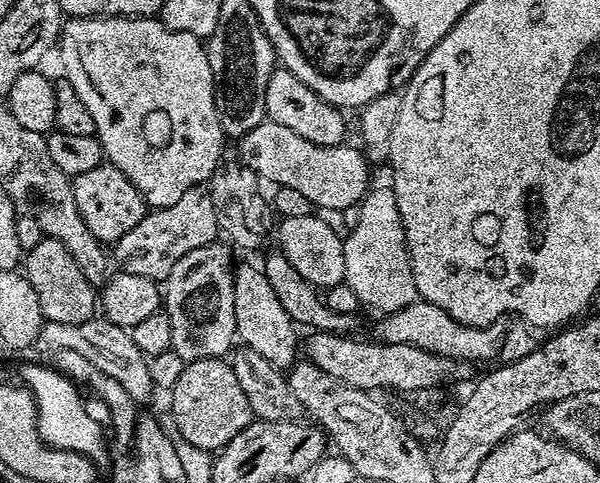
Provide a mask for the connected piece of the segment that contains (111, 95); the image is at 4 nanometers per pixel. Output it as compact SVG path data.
M155 16L145 18L67 18L63 23L63 29L59 32L57 54L58 50L59 62L63 65L62 77L69 84L73 84L73 92L77 92L77 96L81 96L81 104L85 104L85 108L89 108L89 116L93 116L95 125L94 135L101 144L104 159L119 169L135 185L137 192L141 192L141 196L147 201L148 207L158 208L177 204L177 200L181 200L181 196L185 196L185 192L189 192L189 188L203 186L219 169L224 161L223 141L225 141L225 135L215 107L213 68L209 68L209 56L204 39L193 36L189 32L173 32L169 28L165 28L165 24Z

